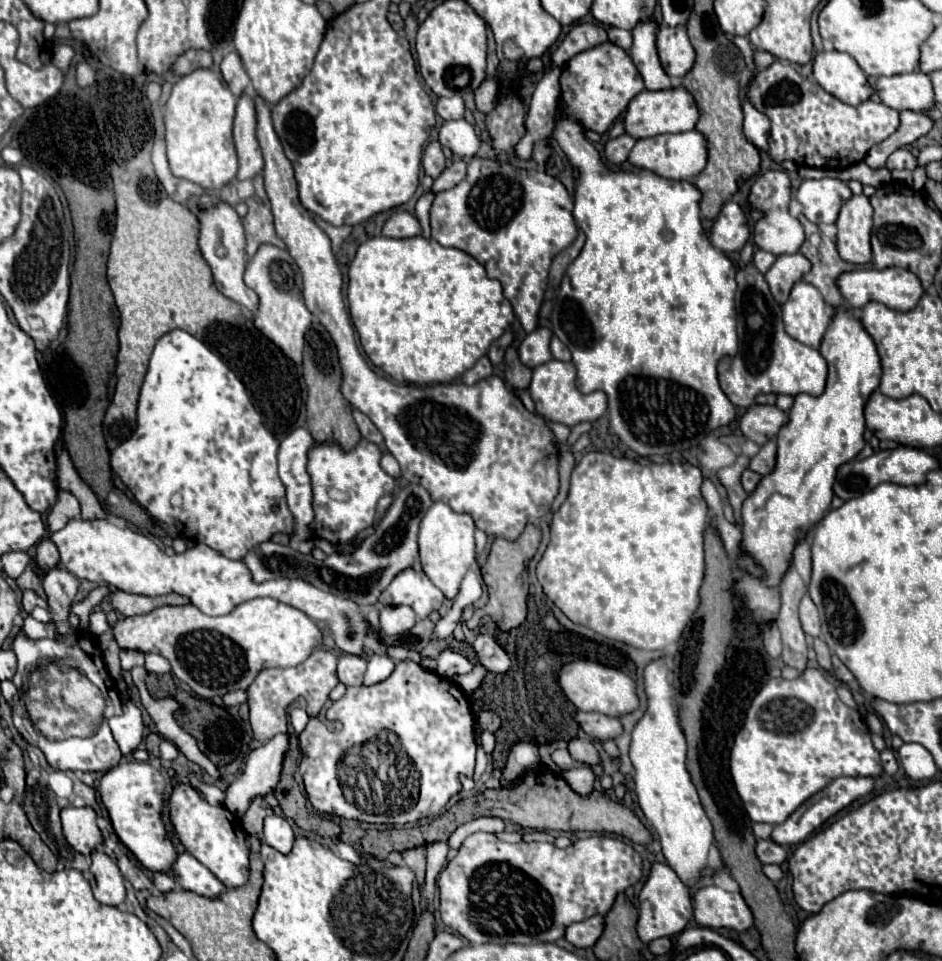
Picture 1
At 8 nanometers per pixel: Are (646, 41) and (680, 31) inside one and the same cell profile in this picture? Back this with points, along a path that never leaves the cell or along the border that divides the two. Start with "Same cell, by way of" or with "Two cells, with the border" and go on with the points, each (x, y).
Two cells, with the border (659, 26), (656, 42), (657, 51), (666, 74), (673, 79)

